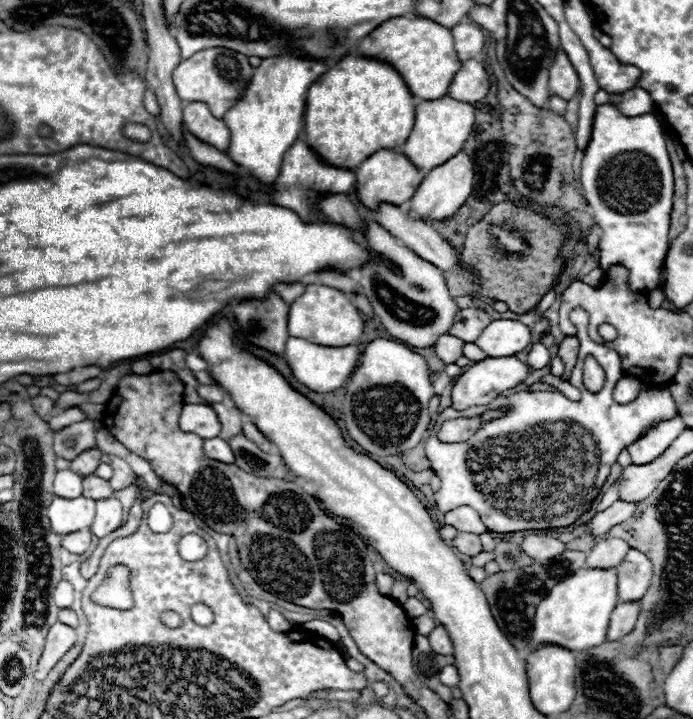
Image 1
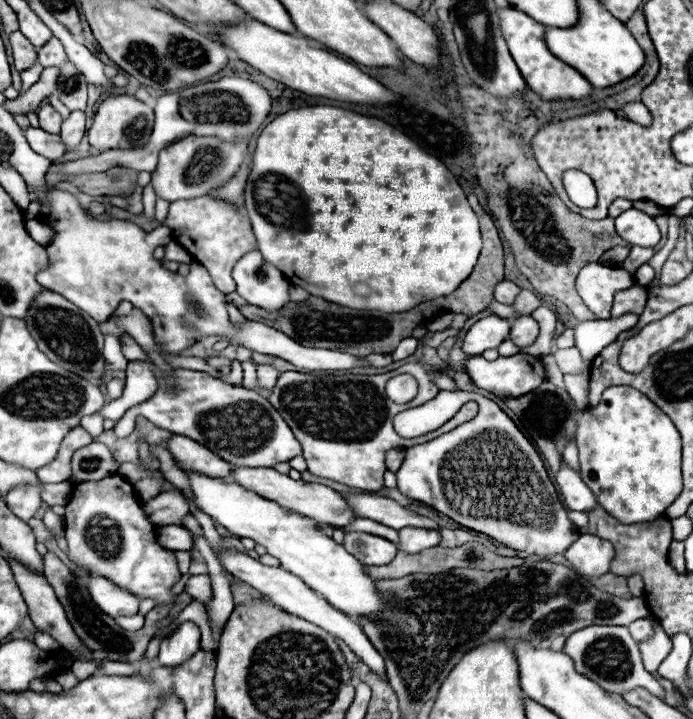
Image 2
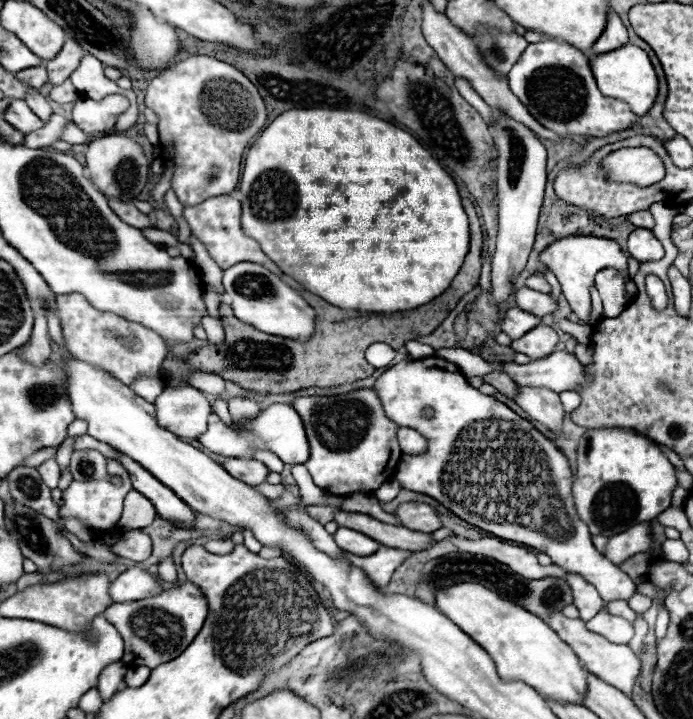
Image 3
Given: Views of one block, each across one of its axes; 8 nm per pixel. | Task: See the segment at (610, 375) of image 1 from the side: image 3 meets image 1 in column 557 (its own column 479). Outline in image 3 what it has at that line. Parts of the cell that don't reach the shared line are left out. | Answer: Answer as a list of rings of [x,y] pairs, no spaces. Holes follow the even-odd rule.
[[[422,358],[414,362],[404,360],[384,372],[376,380],[374,390],[378,392],[390,420],[418,430],[430,442],[424,454],[402,456],[396,468],[396,480],[404,490],[428,494],[440,504],[444,504],[458,518],[486,532],[492,532],[498,538],[520,542],[548,554],[556,566],[564,568],[566,572],[582,574],[588,582],[592,582],[606,604],[632,598],[632,594],[636,592],[636,584],[632,582],[632,578],[628,578],[628,574],[624,574],[616,564],[608,562],[594,548],[588,526],[580,520],[576,512],[572,498],[572,474],[566,456],[528,420],[520,418],[494,396],[480,394],[468,384],[456,364],[446,364],[442,358]],[[426,408],[434,410],[432,418],[424,416]]]

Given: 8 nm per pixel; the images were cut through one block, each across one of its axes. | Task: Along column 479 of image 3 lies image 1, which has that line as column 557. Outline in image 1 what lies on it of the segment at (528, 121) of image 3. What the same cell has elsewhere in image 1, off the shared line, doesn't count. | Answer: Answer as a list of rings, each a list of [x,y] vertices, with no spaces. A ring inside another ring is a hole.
[[[558,50],[554,64],[550,66],[550,92],[562,96],[564,100],[570,100],[572,96],[578,94],[578,88],[580,88],[580,80],[576,70],[572,68],[564,50]]]

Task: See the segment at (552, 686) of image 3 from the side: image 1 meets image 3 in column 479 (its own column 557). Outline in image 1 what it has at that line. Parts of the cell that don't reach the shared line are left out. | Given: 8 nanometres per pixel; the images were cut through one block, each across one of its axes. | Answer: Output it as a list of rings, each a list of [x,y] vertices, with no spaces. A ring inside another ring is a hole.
[[[580,568],[576,574],[556,584],[548,598],[536,606],[532,644],[528,648],[538,646],[540,642],[558,644],[568,650],[586,650],[588,646],[598,646],[606,640],[610,614],[618,604],[618,574],[616,568]]]

